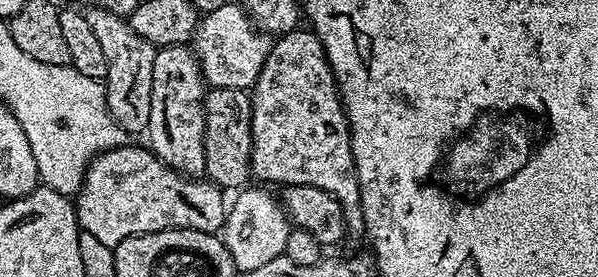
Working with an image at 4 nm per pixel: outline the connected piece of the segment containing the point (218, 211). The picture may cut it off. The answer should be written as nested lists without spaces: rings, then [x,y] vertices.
[[[132,142],[120,148],[112,148],[99,152],[89,164],[85,172],[85,181],[75,197],[77,209],[77,226],[87,234],[95,234],[103,246],[114,248],[123,242],[123,238],[131,238],[139,234],[151,234],[159,230],[172,228],[190,228],[200,232],[220,233],[225,225],[227,211],[227,196],[216,184],[205,178],[182,176],[173,168],[168,168],[148,147],[136,148]]]

